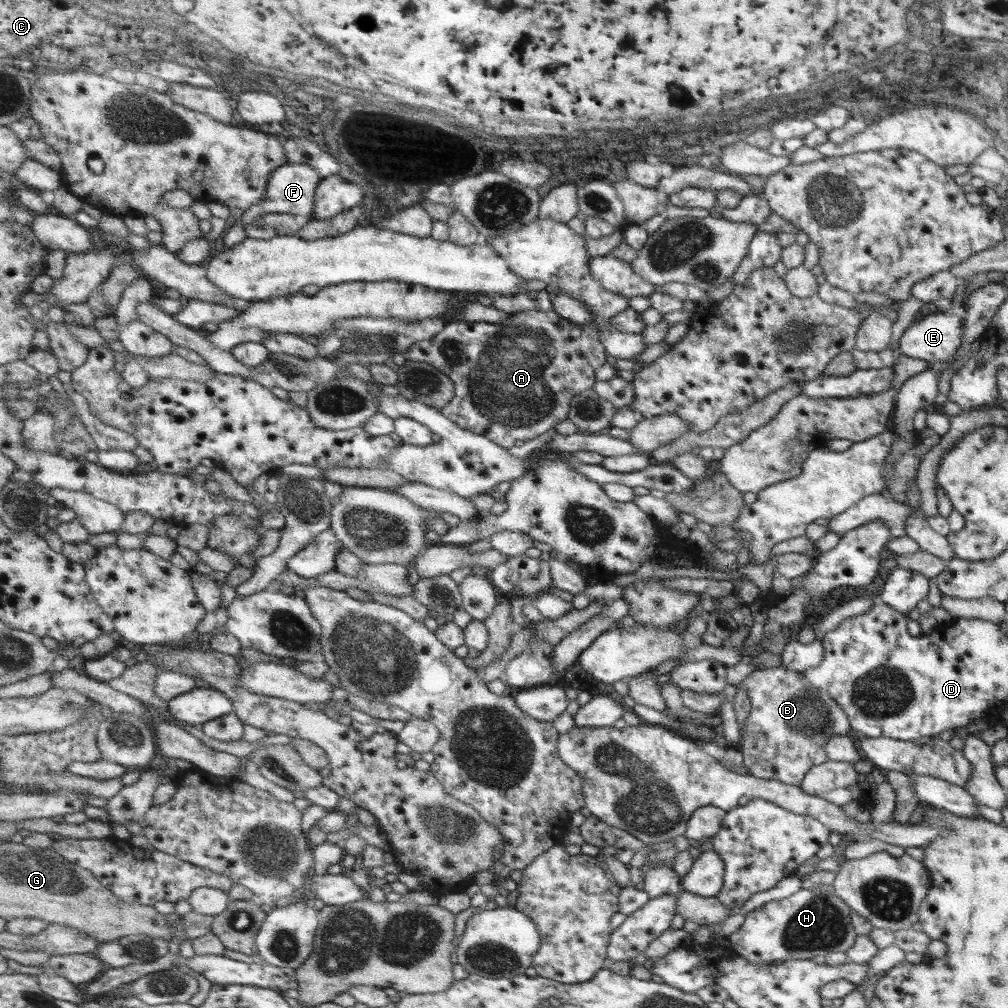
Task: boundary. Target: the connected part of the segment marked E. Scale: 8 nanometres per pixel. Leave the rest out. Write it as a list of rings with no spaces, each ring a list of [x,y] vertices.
[[[942,312],[918,318],[900,336],[898,353],[928,364],[947,362],[960,349],[964,336],[962,321]]]

